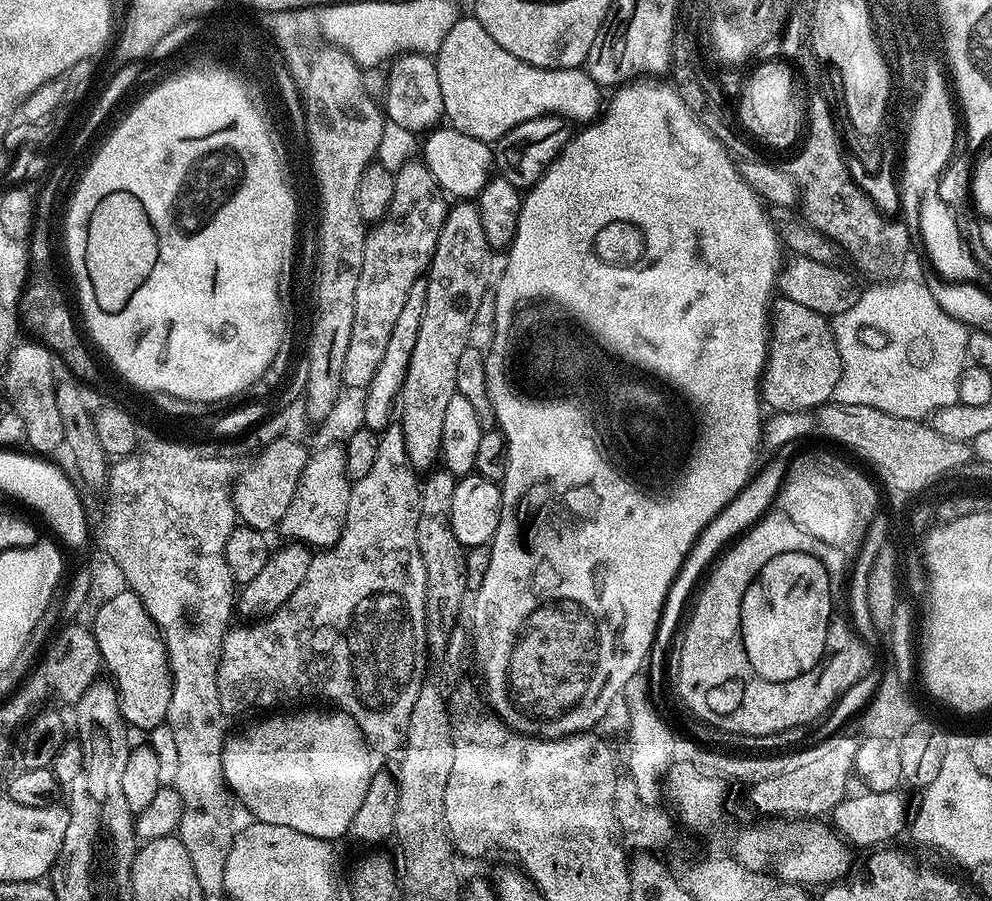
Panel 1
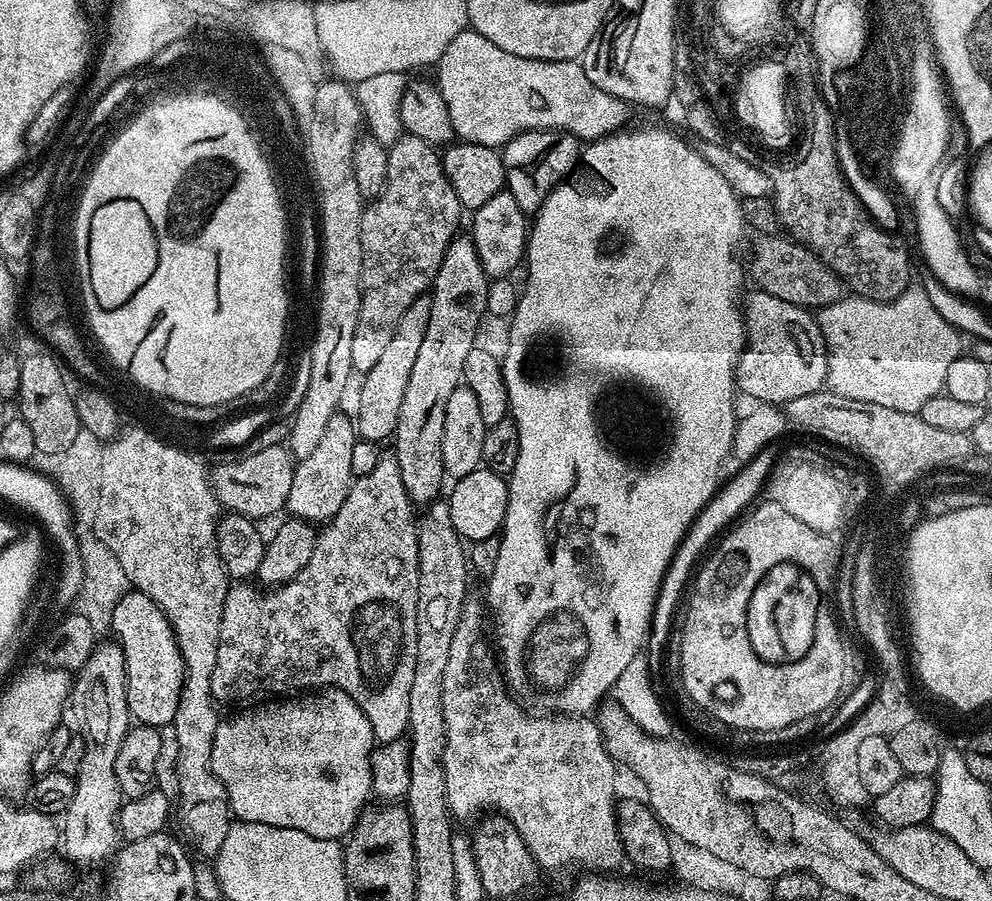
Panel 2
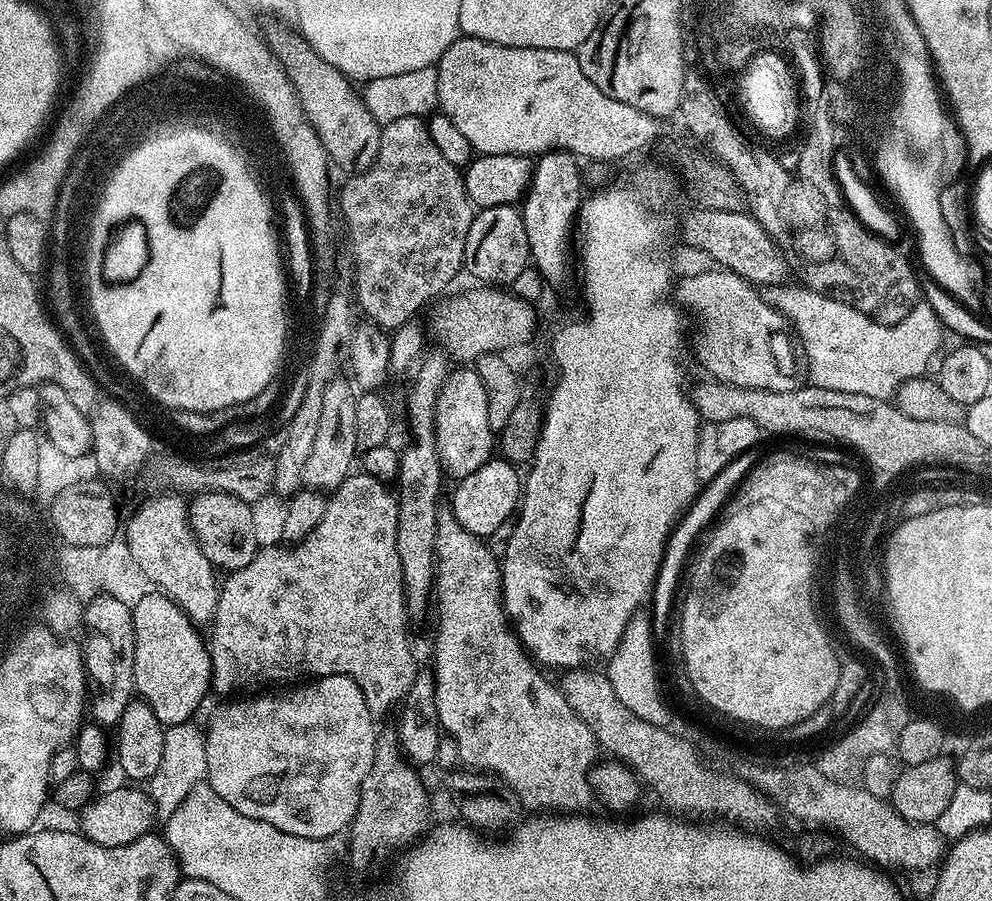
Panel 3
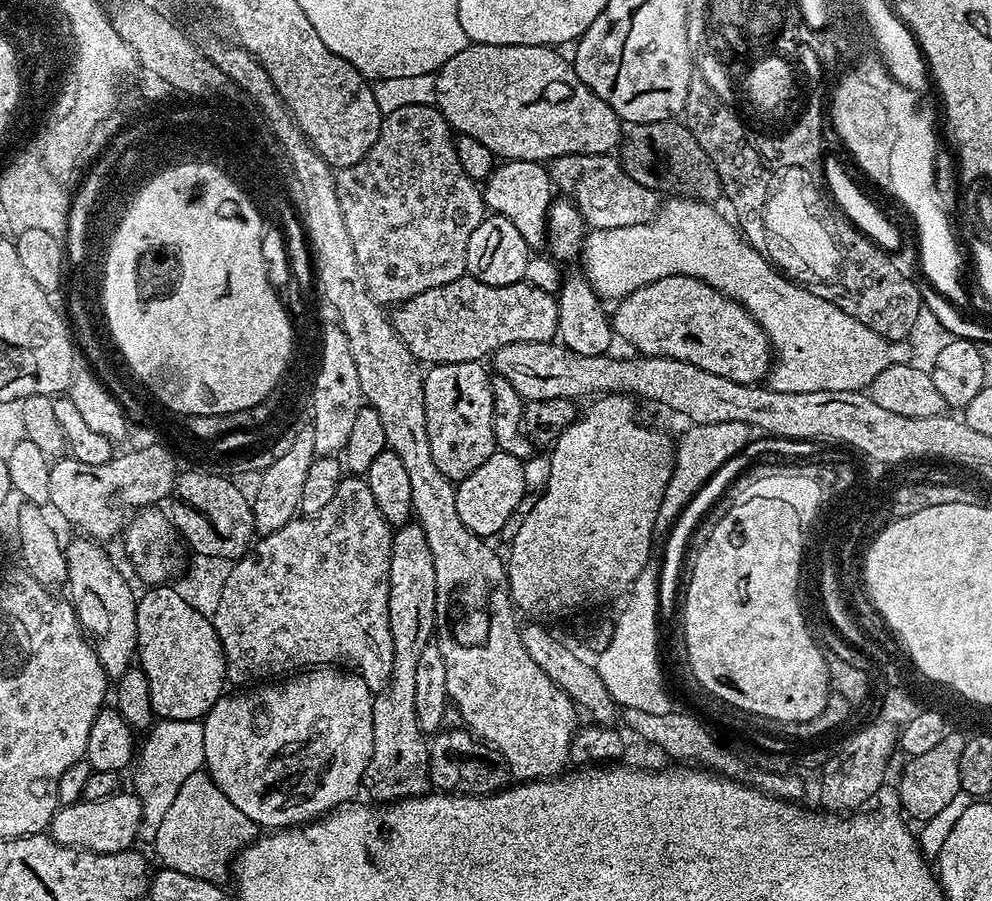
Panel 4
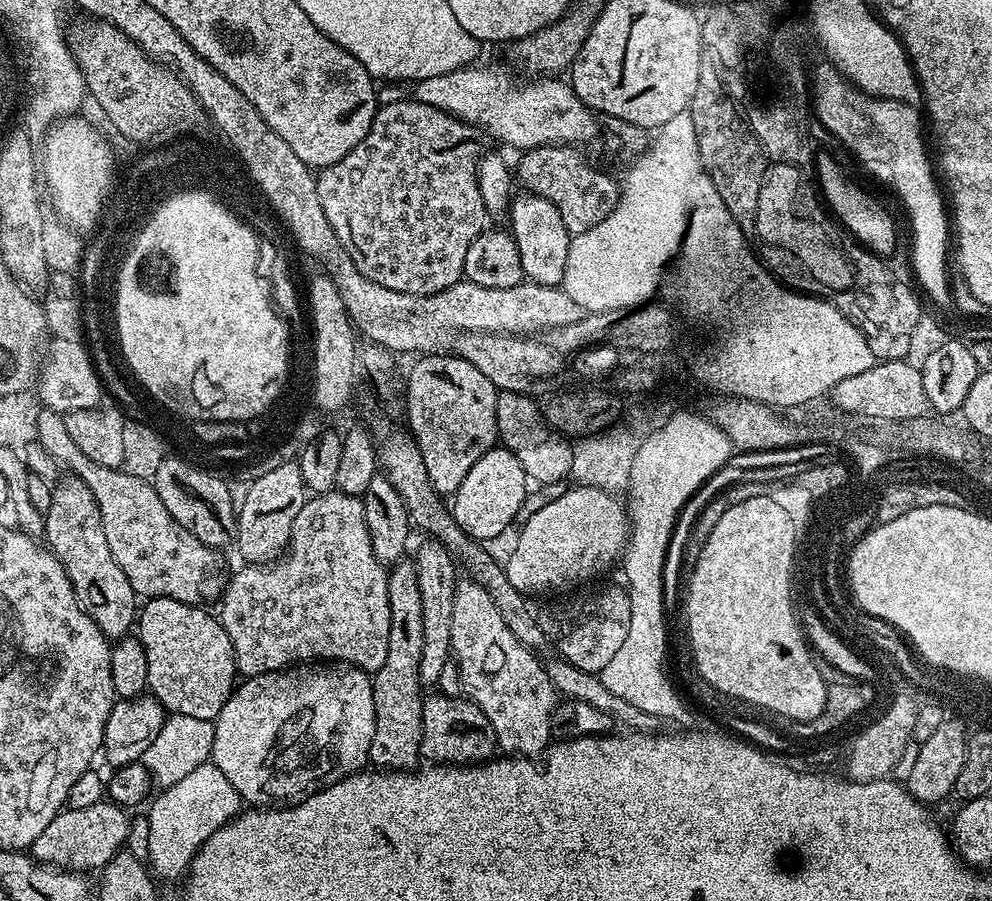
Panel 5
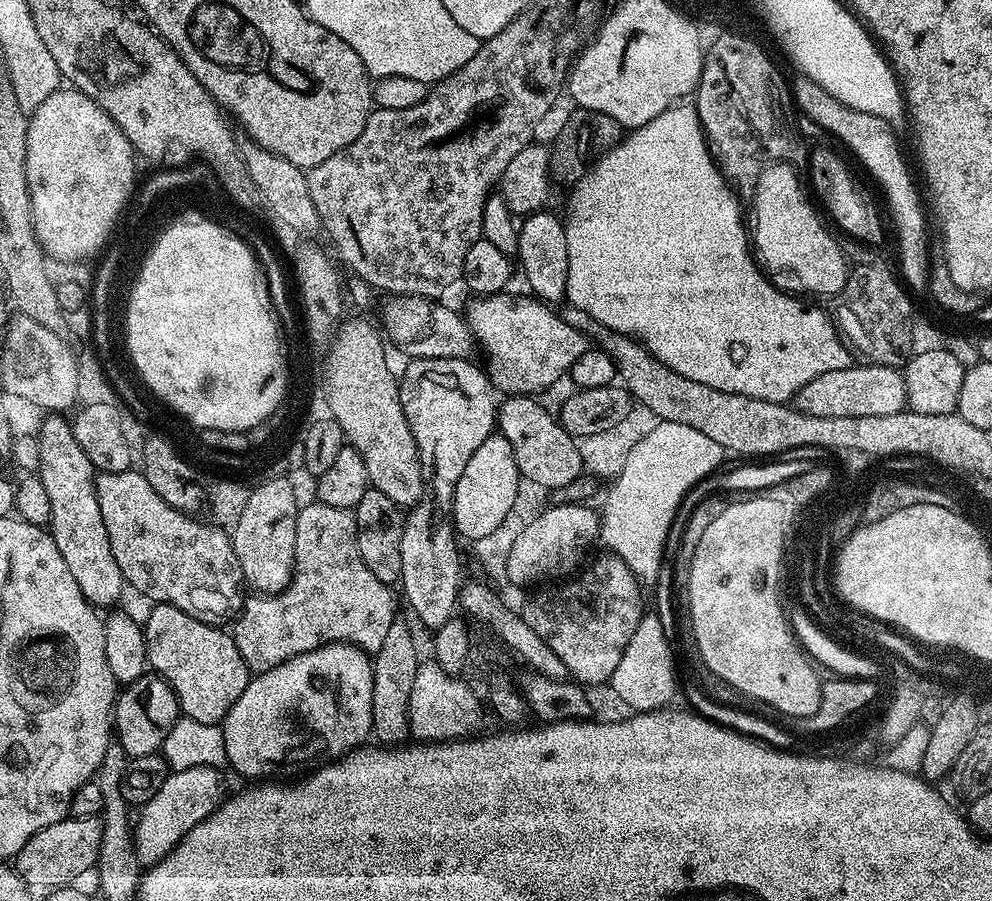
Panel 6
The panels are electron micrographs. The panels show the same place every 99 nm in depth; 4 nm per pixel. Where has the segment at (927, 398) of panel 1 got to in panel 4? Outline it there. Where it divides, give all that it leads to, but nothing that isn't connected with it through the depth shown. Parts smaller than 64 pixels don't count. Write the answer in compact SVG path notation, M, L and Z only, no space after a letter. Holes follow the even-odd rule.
M668 198L659 205L657 215L645 224L589 231L582 245L583 275L596 291L597 297L609 296L612 302L667 276L689 276L714 286L722 295L737 300L748 309L748 313L762 326L774 353L766 377L767 387L786 394L810 394L814 390L858 392L871 386L877 374L890 365L909 363L907 343L893 342L874 334L874 330L858 322L858 318L844 313L826 298L816 296L809 288L802 288L789 280L752 249L731 219L723 220L714 209L711 203L701 200Z

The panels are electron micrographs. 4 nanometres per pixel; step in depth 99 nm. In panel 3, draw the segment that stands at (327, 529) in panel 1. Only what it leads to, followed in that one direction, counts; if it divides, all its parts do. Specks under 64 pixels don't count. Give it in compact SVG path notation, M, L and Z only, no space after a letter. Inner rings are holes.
M333 378L326 386L326 394L322 396L322 419L318 421L318 434L314 438L314 450L310 453L310 459L302 470L304 479L303 487L308 490L315 490L325 494L331 493L342 481L353 471L352 463L357 463L358 434L354 434L354 406L356 405L357 393L352 392L353 385L341 378Z

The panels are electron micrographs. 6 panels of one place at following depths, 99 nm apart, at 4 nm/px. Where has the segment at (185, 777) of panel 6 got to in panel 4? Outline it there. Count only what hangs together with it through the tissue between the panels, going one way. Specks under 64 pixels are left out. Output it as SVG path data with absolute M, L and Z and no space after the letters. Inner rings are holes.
M201 770L190 774L182 782L182 790L174 798L166 819L158 829L154 851L160 855L160 864L173 868L182 874L194 878L220 882L224 875L229 875L230 865L241 848L252 843L258 835L258 826L218 786L212 781L207 771Z

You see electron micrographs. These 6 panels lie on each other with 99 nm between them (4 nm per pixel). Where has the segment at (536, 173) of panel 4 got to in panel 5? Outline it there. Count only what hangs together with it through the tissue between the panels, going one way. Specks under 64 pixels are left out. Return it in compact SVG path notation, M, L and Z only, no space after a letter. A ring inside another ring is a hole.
M521 194L511 201L510 231L518 246L518 254L522 258L522 270L525 277L533 284L541 284L555 288L563 285L566 274L566 257L570 254L570 242L566 223L558 208L545 197L531 194Z

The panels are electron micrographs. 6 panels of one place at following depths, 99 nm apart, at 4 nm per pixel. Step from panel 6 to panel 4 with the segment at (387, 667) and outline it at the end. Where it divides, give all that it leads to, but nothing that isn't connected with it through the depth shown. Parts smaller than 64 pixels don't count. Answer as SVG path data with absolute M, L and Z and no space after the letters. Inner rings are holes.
M415 522L399 525L392 534L392 549L390 550L390 578L388 579L388 617L390 618L390 638L394 638L394 666L390 670L388 685L382 691L375 693L372 701L374 710L374 750L370 754L370 762L364 771L363 791L373 796L376 802L395 802L408 800L411 796L422 796L429 791L430 781L428 778L428 745L426 733L418 726L418 714L414 714L414 681L416 681L416 667L418 658L422 658L422 650L426 650L428 644L433 643L436 631L436 579L434 578L434 554L430 554L430 542L426 542L426 534L422 526Z

